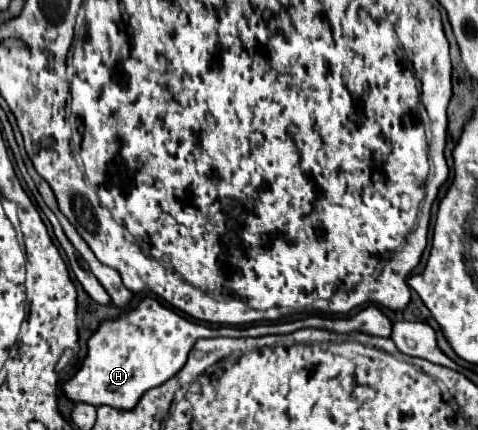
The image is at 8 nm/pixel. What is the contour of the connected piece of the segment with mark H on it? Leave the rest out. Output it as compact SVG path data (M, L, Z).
M143 298L137 308L131 312L123 312L117 320L107 320L99 326L99 330L87 342L87 356L81 364L81 370L63 384L63 392L73 402L87 402L93 406L115 406L123 410L131 410L137 406L139 398L155 386L161 386L169 378L173 378L187 362L187 354L199 338L215 338L215 336L265 336L265 334L289 334L299 328L323 328L331 332L363 332L369 336L391 336L391 320L377 308L367 306L355 316L349 318L323 318L323 316L309 316L295 322L275 322L257 324L249 328L235 328L235 326L219 326L209 328L199 322L191 322L185 316L177 314L173 308L163 306L157 298Z

